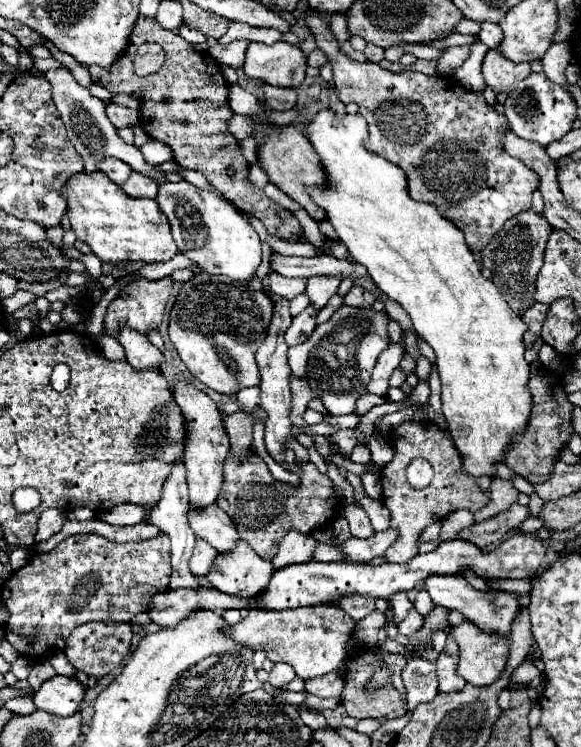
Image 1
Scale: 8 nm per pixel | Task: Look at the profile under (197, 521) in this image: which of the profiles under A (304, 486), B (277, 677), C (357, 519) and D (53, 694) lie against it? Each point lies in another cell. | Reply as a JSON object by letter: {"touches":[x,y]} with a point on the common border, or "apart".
{"A":{"touches":[230,519]},"B":"apart","C":"apart","D":"apart"}

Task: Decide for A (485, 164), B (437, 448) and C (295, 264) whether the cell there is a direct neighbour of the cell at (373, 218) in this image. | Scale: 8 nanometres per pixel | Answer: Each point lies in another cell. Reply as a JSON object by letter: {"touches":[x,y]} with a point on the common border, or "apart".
{"A":{"touches":[407,184]},"B":{"touches":[460,457]},"C":{"touches":[363,265]}}

